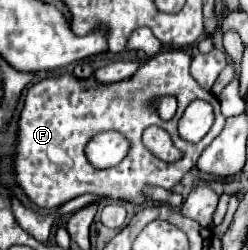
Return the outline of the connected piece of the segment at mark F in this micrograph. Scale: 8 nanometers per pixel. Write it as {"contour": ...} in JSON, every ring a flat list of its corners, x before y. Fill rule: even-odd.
{"contour":[[168,50,156,54,138,72,114,84,102,84,96,78,76,78,74,74,62,74,56,78,46,78,36,82,28,90,28,98,24,102,24,110,20,114,18,126,18,152,16,152,16,182,28,194,28,198,46,208,46,206,62,206,64,202,82,196,82,194,96,194,102,198,130,202,136,206,144,206,148,202,144,188,146,186,160,186,164,190,174,190,180,184,186,172,190,172,204,148,222,132,224,118,220,112,220,102,214,94,206,92,192,76,190,76,190,56,182,50],[154,88,172,88,160,94,162,90],[152,94,152,96,150,96],[156,96,176,96,178,112,170,122,164,122,158,112,154,110],[192,100,206,100,212,104,216,120,208,140,198,144,186,144,176,130,176,124],[148,126,160,126,168,130,172,136,174,146,182,152,180,164,170,164,154,154,150,154,142,144,142,132],[116,130,130,138,130,152,126,158,114,166,98,170,86,158,86,144,100,132]]}

